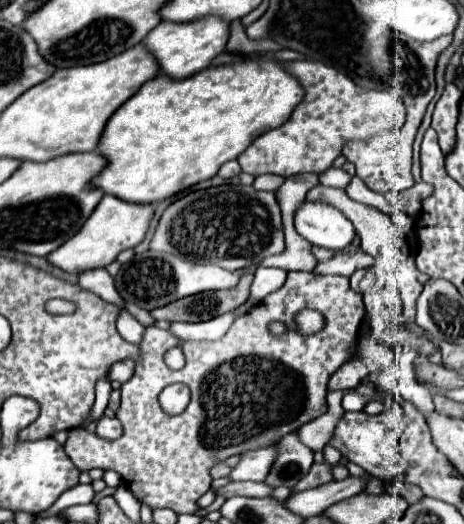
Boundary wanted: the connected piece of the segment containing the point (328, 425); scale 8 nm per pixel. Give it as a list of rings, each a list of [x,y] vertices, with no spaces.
[[[329,391],[328,392],[328,412],[314,422],[308,422],[298,430],[298,436],[304,446],[308,446],[312,452],[320,452],[332,438],[332,432],[342,418],[344,410],[340,406],[340,400],[346,391]]]

